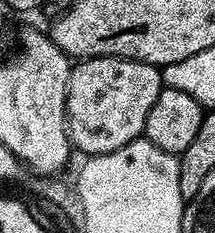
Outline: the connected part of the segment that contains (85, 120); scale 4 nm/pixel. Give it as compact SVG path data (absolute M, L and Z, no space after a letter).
M85 58L71 68L67 89L67 135L83 156L108 154L143 134L149 108L164 89L160 67L132 58Z

